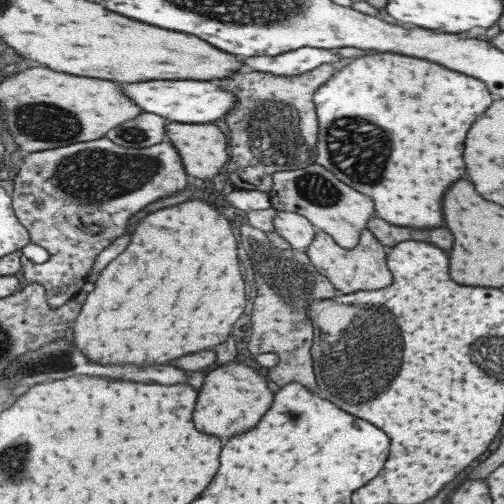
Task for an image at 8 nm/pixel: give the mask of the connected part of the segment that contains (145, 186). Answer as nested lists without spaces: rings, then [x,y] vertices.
[[[105,136],[99,140],[29,153],[19,165],[18,173],[9,185],[13,210],[16,211],[21,224],[29,229],[31,242],[49,252],[49,259],[40,264],[23,255],[23,276],[27,283],[44,285],[48,302],[54,309],[67,305],[83,288],[83,284],[87,284],[97,257],[127,232],[131,218],[137,212],[147,208],[151,202],[169,198],[191,186],[184,159],[169,140],[149,148],[125,148]]]

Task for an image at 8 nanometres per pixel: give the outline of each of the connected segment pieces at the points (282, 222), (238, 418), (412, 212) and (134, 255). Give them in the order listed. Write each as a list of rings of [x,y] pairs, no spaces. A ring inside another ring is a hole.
[[[277,210],[273,221],[277,233],[287,239],[293,249],[307,248],[317,231],[305,216],[287,210]]]
[[[231,362],[227,366],[213,370],[209,376],[211,378],[205,380],[205,386],[201,390],[195,414],[197,430],[205,434],[213,434],[219,438],[233,438],[237,434],[249,432],[261,422],[261,418],[273,406],[275,394],[269,388],[267,380],[259,374],[259,370],[253,370],[241,362]]]
[[[373,51],[363,56],[355,57],[347,65],[333,74],[321,90],[317,90],[317,118],[321,118],[321,142],[317,144],[317,160],[315,163],[332,171],[341,182],[349,182],[353,190],[361,190],[361,194],[369,194],[369,198],[375,204],[375,212],[379,218],[389,222],[393,226],[411,226],[411,228],[437,228],[443,222],[441,216],[441,198],[445,190],[465,176],[461,152],[463,152],[463,138],[473,124],[473,120],[487,110],[491,104],[491,96],[487,88],[476,78],[469,78],[465,74],[457,74],[454,70],[445,70],[445,66],[425,62],[421,58],[409,57],[403,54]]]
[[[189,199],[179,203],[173,208],[165,208],[165,210],[159,210],[151,216],[147,216],[141,224],[141,228],[135,230],[135,238],[131,242],[131,246],[119,256],[115,258],[107,268],[105,272],[101,274],[101,278],[95,282],[95,292],[91,291],[88,294],[84,304],[82,305],[82,311],[76,322],[73,324],[74,340],[76,346],[81,348],[81,352],[97,362],[97,364],[139,364],[139,366],[153,366],[153,364],[167,364],[171,360],[177,360],[177,358],[183,358],[185,354],[197,354],[201,350],[207,350],[211,346],[217,346],[217,344],[223,344],[231,332],[233,332],[233,326],[235,322],[243,316],[245,312],[245,306],[247,306],[247,284],[243,280],[243,274],[241,274],[241,260],[239,260],[239,248],[237,248],[237,238],[233,236],[233,230],[231,230],[231,224],[229,219],[224,218],[219,210],[216,210],[215,205],[209,204],[200,199]]]

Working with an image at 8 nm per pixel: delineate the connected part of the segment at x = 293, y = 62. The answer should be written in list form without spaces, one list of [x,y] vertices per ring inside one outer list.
[[[308,46],[277,56],[246,58],[247,60],[243,60],[243,62],[247,66],[251,66],[247,70],[257,70],[283,76],[303,74],[317,66],[321,66],[321,64],[333,64],[333,62],[340,59],[334,49],[327,50]]]

